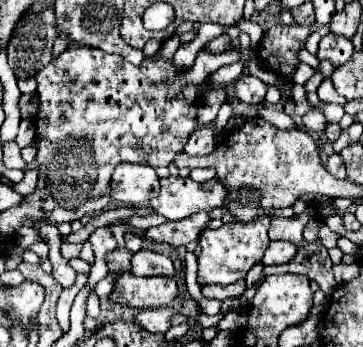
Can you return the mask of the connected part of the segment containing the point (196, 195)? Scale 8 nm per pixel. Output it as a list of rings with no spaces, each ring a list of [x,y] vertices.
[[[170,176],[164,178],[158,198],[150,200],[150,208],[168,220],[182,220],[198,210],[222,206],[224,196],[226,190],[218,180],[208,180],[202,186],[192,178]]]

